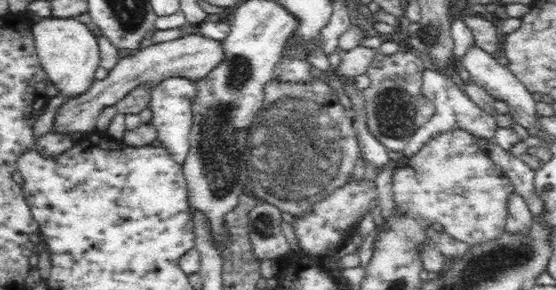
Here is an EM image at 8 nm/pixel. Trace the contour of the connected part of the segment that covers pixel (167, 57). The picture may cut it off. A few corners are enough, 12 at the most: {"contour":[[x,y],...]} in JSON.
{"contour":[[193,32],[119,58],[57,110],[53,132],[84,135],[139,85],[193,81],[225,58]]}

